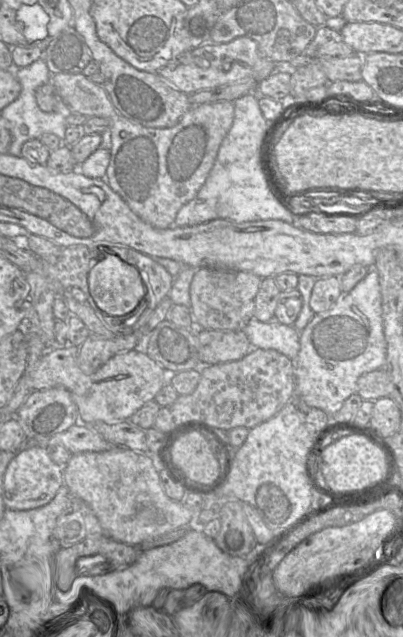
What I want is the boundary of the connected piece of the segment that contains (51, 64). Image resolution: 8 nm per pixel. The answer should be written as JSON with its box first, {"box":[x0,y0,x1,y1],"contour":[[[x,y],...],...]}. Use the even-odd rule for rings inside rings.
{"box":[43,25,93,75],"contour":[[[73,25],[56,34],[47,44],[43,58],[51,75],[57,73],[82,73],[83,68],[93,59],[84,38]]]}

